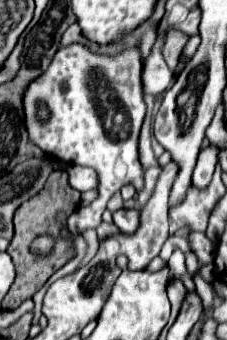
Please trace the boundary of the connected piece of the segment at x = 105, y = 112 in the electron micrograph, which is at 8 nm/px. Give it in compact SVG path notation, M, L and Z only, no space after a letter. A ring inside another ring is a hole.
M70 44L56 52L52 58L50 68L38 76L34 82L30 82L26 96L24 96L24 114L26 114L26 128L30 134L30 140L48 156L58 158L66 164L82 164L96 168L100 180L98 180L98 198L90 206L80 206L74 214L74 218L68 218L68 226L72 234L82 234L86 228L96 228L102 222L102 212L106 210L108 200L120 192L122 186L132 184L136 190L144 188L144 166L140 164L138 156L138 138L140 128L146 116L146 102L144 102L144 90L142 90L142 60L138 50L126 50L118 56L100 56L92 54L82 44ZM38 106L48 108L48 118L38 120L36 108Z

